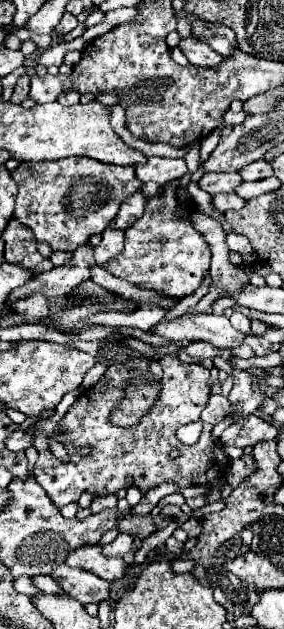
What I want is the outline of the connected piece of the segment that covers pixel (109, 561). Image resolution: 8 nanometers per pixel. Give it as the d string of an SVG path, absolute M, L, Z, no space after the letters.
M85 546L85 548L77 548L73 550L73 554L69 554L65 558L65 564L69 566L79 566L79 568L85 568L93 574L97 574L99 578L105 578L107 582L109 580L117 580L123 576L123 570L125 570L125 562L123 558L115 558L115 556L105 556L101 552L101 546Z

